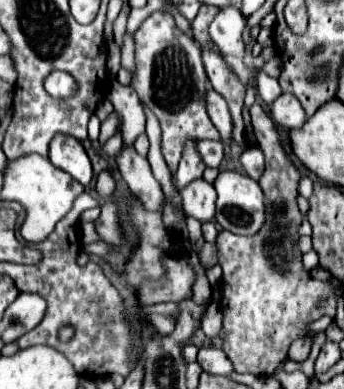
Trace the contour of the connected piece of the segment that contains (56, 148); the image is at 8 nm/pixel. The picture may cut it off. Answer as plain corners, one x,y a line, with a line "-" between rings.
55,135
49,145
49,159
51,159
51,163
55,163
55,167
63,169
65,173
75,177
83,185
87,185
93,177
91,161
89,161
83,145
75,137

